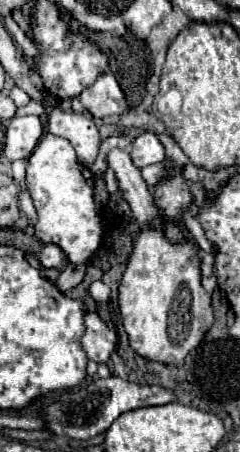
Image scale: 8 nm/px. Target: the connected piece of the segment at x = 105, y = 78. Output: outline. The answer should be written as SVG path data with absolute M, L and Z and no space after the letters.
M111 72L101 74L91 86L87 86L79 94L81 104L93 114L93 118L105 118L113 114L121 114L127 108L127 100Z

